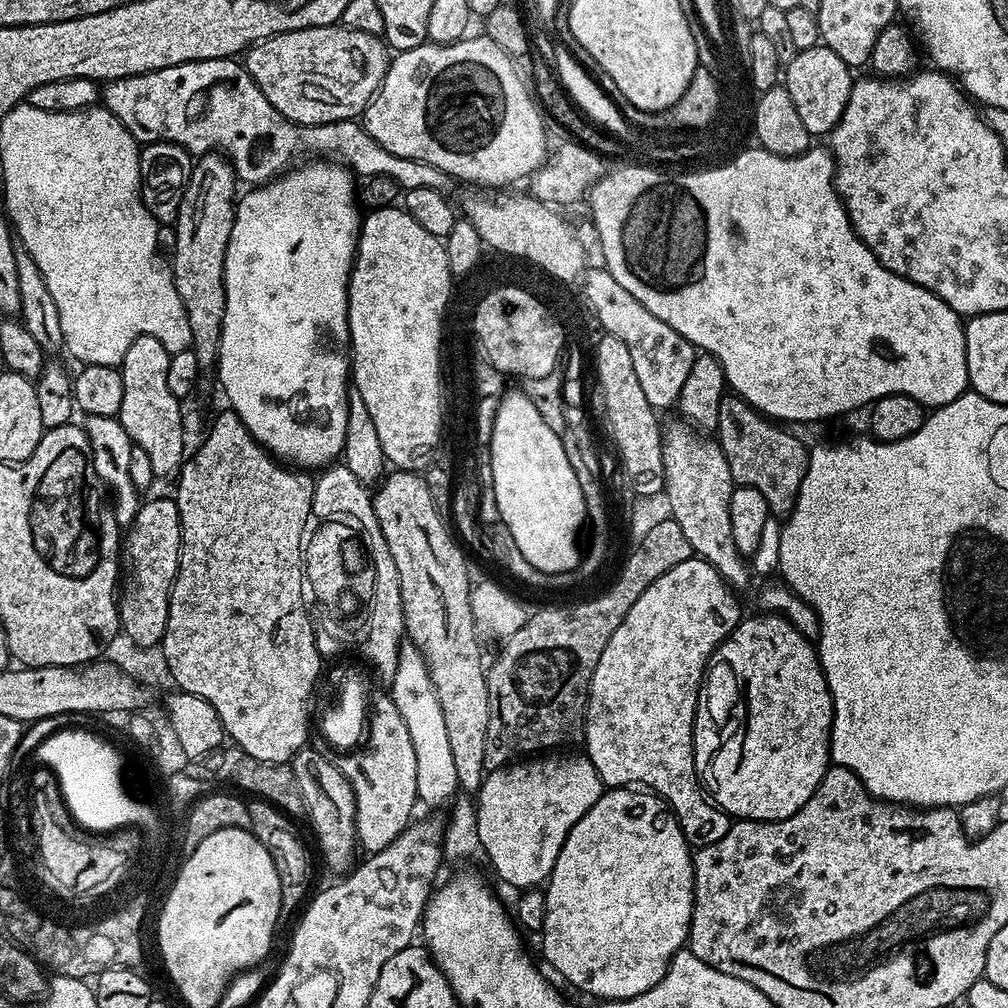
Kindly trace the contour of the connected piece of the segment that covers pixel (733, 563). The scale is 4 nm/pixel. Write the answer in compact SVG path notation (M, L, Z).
M675 418L663 425L662 466L664 467L663 495L668 496L671 519L682 526L693 553L714 566L729 588L741 590L751 582L753 573L749 561L734 546L734 533L730 531L730 494L734 478L715 439L707 440L703 431L697 430L683 418Z

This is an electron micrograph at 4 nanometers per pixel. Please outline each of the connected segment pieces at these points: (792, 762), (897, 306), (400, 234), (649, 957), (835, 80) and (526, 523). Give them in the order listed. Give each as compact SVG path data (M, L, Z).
M757 614L741 619L736 629L716 647L716 653L708 662L708 670L704 673L704 683L700 686L700 697L696 707L696 721L692 727L692 745L694 746L694 762L696 775L701 785L716 807L727 812L736 820L781 820L790 818L814 794L814 790L822 781L830 767L830 742L832 741L832 699L824 671L820 665L820 653L817 645L808 640L796 629L786 617L773 614Z
M753 146L753 148L746 149L745 152L735 153L731 159L732 168L720 168L720 172L704 172L704 176L672 176L668 170L660 166L649 166L647 163L644 163L645 165L628 164L625 168L614 169L613 172L612 169L605 171L604 176L593 185L591 191L587 193L586 204L592 207L592 224L596 227L596 236L600 239L600 252L604 255L602 264L610 274L614 274L614 278L629 294L634 294L634 298L638 298L638 302L642 302L642 306L646 306L646 310L650 310L650 314L654 314L654 318L662 318L662 322L666 322L666 326L670 326L670 330L678 330L678 334L682 334L682 338L689 340L693 348L715 358L722 366L727 387L740 399L745 400L751 408L756 409L760 415L769 417L776 422L787 422L792 425L808 424L811 420L828 420L831 416L844 416L847 412L862 407L863 404L871 406L887 396L909 396L929 409L941 408L954 402L954 398L958 398L962 393L969 391L970 385L966 370L965 321L950 306L946 306L946 302L942 302L942 298L938 298L938 294L886 270L886 266L882 266L882 262L878 262L878 258L874 258L870 246L866 246L866 242L862 242L862 238L852 229L848 211L844 209L844 201L836 193L836 161L827 147L813 146L797 156L779 156L773 152L767 152L765 148Z
M400 206L373 208L363 217L356 259L348 276L350 380L358 394L362 394L366 410L370 410L385 461L396 470L420 472L426 453L436 440L437 389L442 384L436 379L437 321L440 321L445 293L453 289L454 277L446 262L441 237L418 226Z
M635 787L608 788L574 822L574 830L562 842L562 850L558 850L558 862L554 862L554 870L548 876L546 887L543 889L546 900L546 914L542 936L544 936L544 956L548 964L568 984L573 984L580 992L588 996L596 996L597 1001L602 1000L629 1000L638 994L646 994L661 980L674 958L674 954L687 945L688 931L692 921L692 907L694 906L694 866L692 865L693 849L688 839L682 834L678 818L668 807L667 800L657 796L651 790L637 790Z
M823 42L815 44L810 50L796 52L792 58L789 64L787 61L783 65L782 86L790 94L794 110L798 110L798 118L802 118L802 126L806 126L814 138L827 137L838 126L846 110L846 102L850 102L850 90L854 83L853 69Z
M524 390L518 392L509 391L507 395L501 399L496 408L496 417L493 422L492 440L489 442L489 457L492 460L494 493L497 499L497 514L499 521L509 528L510 534L514 536L514 543L518 546L518 550L522 550L522 557L530 562L530 565L536 566L538 570L548 572L558 572L563 574L571 573L573 568L578 568L582 557L582 544L580 548L580 527L585 527L585 506L583 502L582 486L578 484L578 477L574 472L574 468L570 466L570 461L564 449L562 436L550 430L546 426L545 419L538 414L537 407L530 400Z

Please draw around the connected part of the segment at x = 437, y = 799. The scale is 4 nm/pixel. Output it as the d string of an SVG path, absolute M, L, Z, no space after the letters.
M411 642L400 645L398 670L390 682L390 695L394 706L398 706L398 714L402 714L402 722L406 722L406 730L410 730L410 742L414 742L414 758L418 762L417 797L428 804L444 804L455 792L458 792L458 770L454 770L454 758L450 755L450 737L446 735L446 722L442 718L442 706L438 706L438 694L432 685L424 655Z

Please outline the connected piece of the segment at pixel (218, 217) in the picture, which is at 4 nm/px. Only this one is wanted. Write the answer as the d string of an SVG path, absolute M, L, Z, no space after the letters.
M216 150L197 155L174 225L177 244L170 252L172 281L178 290L178 298L182 298L186 318L190 318L191 351L196 353L202 366L215 365L220 355L220 332L224 329L226 310L224 263L236 217L236 187L236 171L227 156Z

